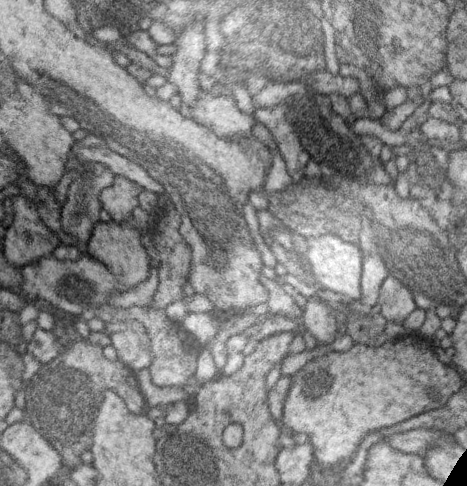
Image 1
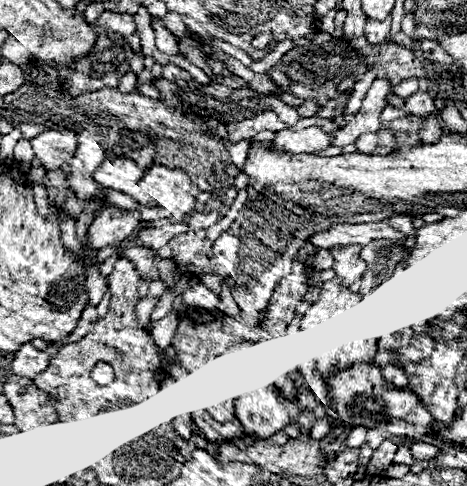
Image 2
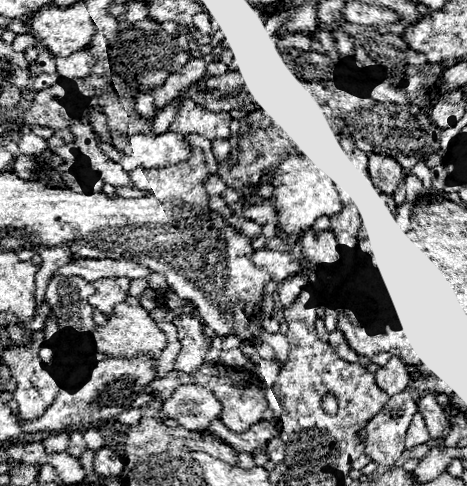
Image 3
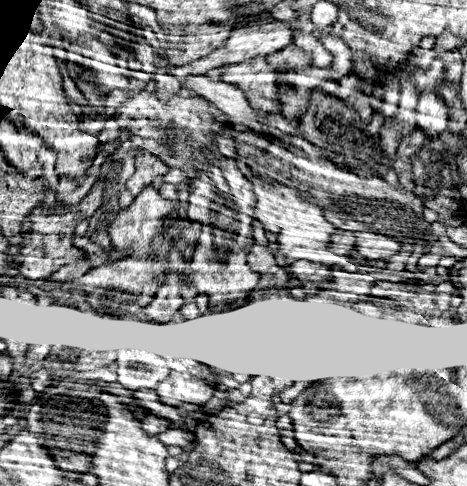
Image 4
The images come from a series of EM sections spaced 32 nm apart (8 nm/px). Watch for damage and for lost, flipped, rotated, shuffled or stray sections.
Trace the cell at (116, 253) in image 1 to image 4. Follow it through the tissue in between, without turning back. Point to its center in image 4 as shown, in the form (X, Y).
(140, 221)

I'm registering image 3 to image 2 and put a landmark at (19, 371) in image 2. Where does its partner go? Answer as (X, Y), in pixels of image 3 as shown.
(401, 387)

